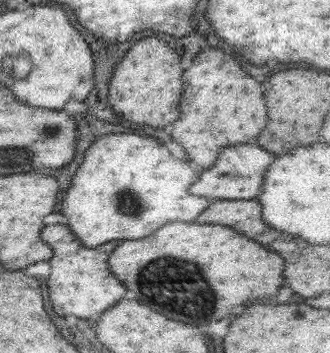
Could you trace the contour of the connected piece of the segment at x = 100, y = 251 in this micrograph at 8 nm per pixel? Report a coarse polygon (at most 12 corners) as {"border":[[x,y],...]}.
{"border":[[47,225],[47,289],[57,315],[87,319],[125,287],[107,257],[117,241],[85,248],[65,225]]}

